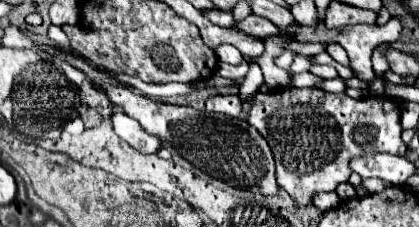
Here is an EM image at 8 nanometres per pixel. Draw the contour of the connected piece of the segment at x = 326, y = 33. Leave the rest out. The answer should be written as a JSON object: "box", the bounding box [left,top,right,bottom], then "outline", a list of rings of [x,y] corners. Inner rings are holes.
{"box":[294,17,402,81],"outline":[[[392,17],[386,25],[356,25],[356,27],[342,27],[342,29],[328,29],[324,25],[318,27],[302,27],[294,33],[294,39],[300,43],[340,43],[348,57],[350,57],[350,69],[356,73],[356,77],[364,79],[364,81],[372,81],[374,79],[374,71],[368,69],[368,59],[374,51],[376,45],[380,43],[394,43],[398,41],[402,35],[402,19],[400,17]]]}

